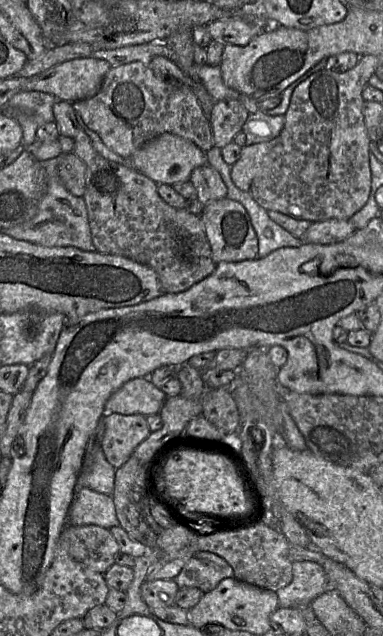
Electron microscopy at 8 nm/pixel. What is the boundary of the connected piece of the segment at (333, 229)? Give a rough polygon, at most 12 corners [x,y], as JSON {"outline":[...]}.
{"outline":[[351,220],[313,222],[304,242],[333,244],[355,231]]}

